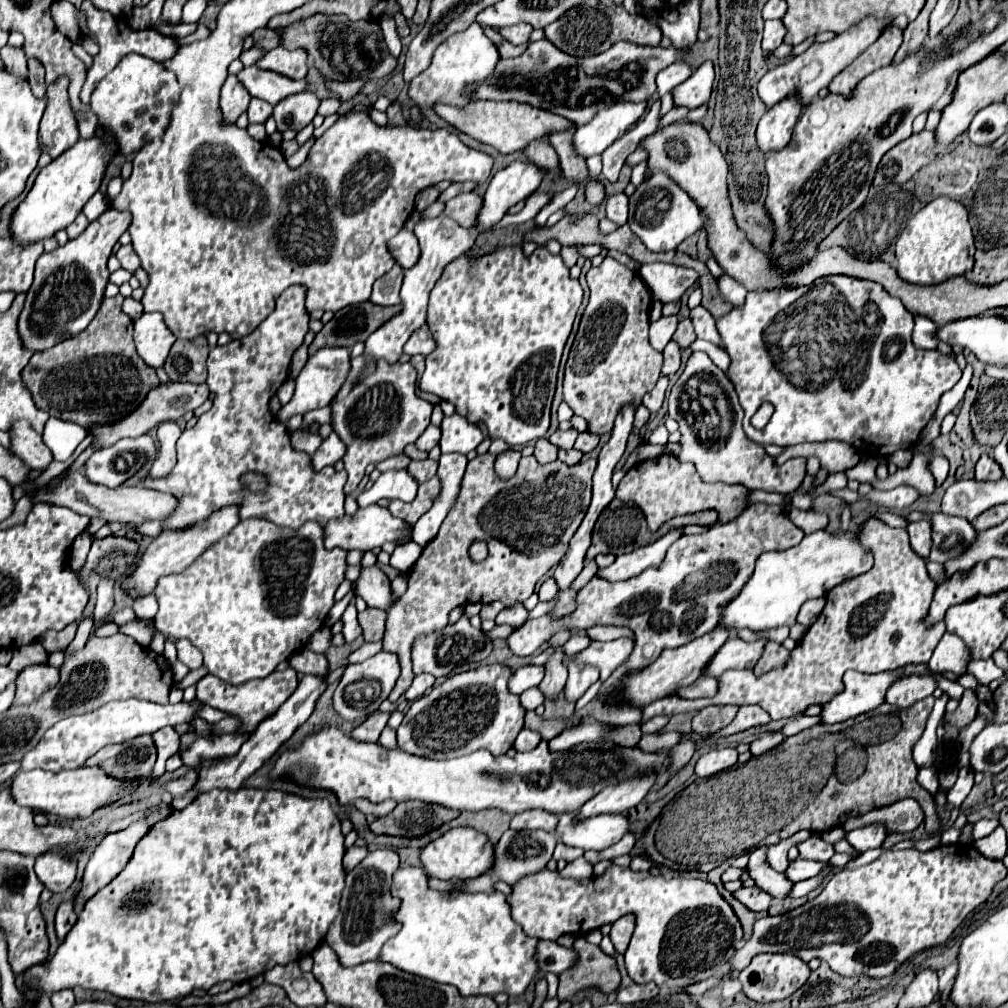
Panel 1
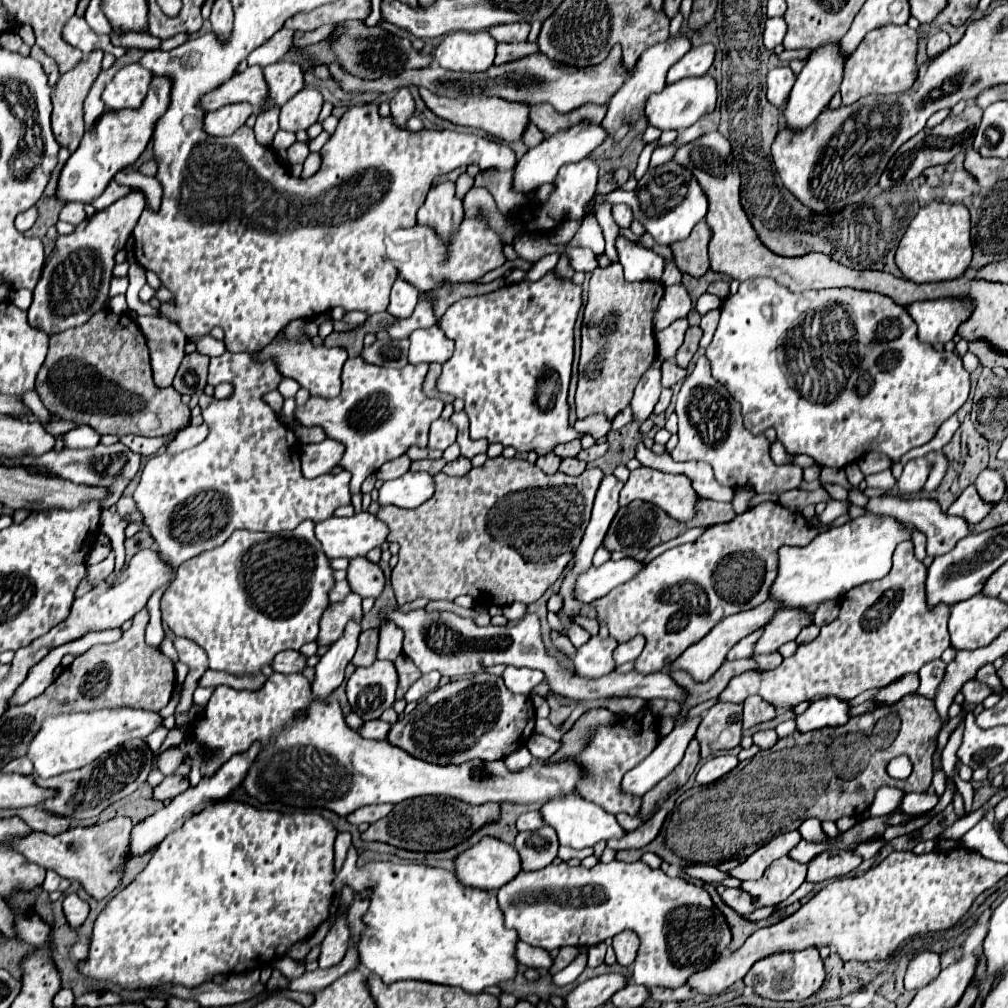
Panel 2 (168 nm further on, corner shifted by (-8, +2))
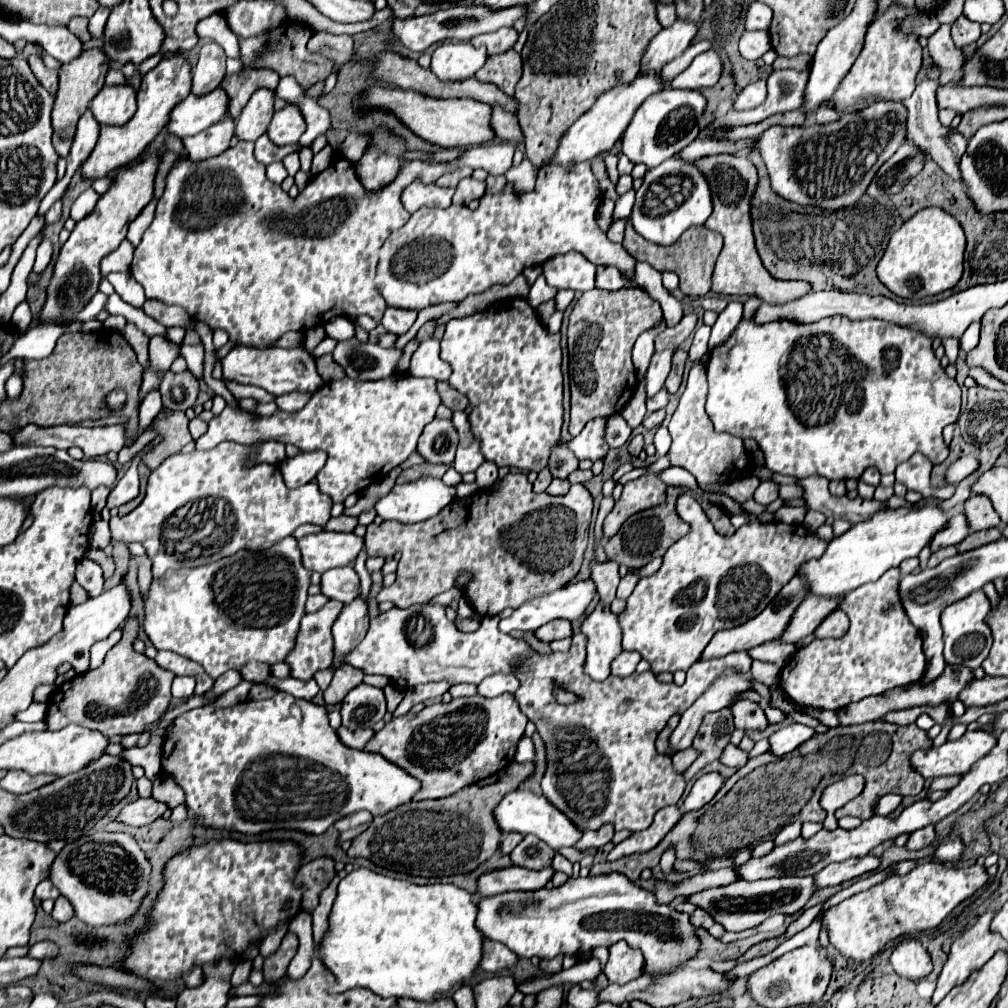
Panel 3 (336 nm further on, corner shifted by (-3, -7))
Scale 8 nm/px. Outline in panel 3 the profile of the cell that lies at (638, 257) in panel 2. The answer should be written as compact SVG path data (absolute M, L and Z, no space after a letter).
M582 162L572 168L544 168L536 180L536 188L528 194L516 194L510 184L502 194L484 194L476 210L470 210L466 206L450 206L446 210L422 208L420 212L412 214L406 226L392 232L380 248L376 272L378 292L384 296L388 306L408 310L422 310L426 306L442 302L460 302L470 294L488 290L492 284L512 282L526 266L542 264L550 256L566 254L570 250L582 252L594 264L618 268L622 278L634 284L632 272L636 268L636 258L628 256L622 244L610 242L596 224L596 210L600 200L602 194L598 180L592 174L590 162Z

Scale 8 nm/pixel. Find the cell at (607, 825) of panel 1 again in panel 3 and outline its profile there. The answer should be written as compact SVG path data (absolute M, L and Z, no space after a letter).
M514 790L514 792L506 794L502 798L502 802L496 806L494 816L496 816L496 822L502 828L502 832L534 834L542 842L546 842L554 852L558 852L564 846L574 846L576 840L580 840L580 836L584 836L584 832L580 832L580 828L576 828L576 824L572 824L572 820L568 820L568 816L564 816L564 812L560 812L556 806L552 806L552 802L548 802L544 796L536 796L530 790Z

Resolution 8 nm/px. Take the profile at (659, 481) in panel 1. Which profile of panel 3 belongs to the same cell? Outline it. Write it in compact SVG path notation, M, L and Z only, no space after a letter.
M646 474L624 484L622 496L616 500L612 512L604 520L604 538L614 536L628 516L660 506L666 500L666 484L656 474Z

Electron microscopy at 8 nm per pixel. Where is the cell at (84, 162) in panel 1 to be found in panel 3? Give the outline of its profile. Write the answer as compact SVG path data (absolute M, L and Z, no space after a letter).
M172 56L164 58L154 70L142 76L142 84L138 88L138 110L136 114L124 124L124 126L102 126L100 128L100 138L88 160L80 166L82 178L84 180L98 180L108 176L110 172L118 170L120 166L128 166L136 158L142 156L146 146L160 134L164 124L168 124L168 112L184 100L190 92L192 76L190 76L190 66L182 56Z

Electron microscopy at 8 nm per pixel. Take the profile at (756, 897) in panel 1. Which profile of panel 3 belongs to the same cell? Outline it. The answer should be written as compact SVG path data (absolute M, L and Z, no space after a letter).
M698 908L698 910L692 914L692 924L694 924L696 928L700 928L700 926L710 928L710 926L714 926L716 922L712 920L712 916L708 916L708 912L704 912L702 908Z

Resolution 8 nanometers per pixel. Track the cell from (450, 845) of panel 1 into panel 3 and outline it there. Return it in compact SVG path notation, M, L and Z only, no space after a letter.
M508 866L500 870L486 872L478 878L476 882L476 894L480 898L484 896L496 896L502 892L510 890L538 890L546 886L546 882L552 878L554 868L544 868L544 872L534 872L534 870L524 870L520 866Z

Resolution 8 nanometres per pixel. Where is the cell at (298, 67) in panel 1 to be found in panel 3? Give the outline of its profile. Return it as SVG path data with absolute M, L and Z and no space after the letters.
M260 88L252 94L248 104L242 108L240 118L236 120L236 136L240 140L256 140L266 132L272 116L274 116L274 90Z

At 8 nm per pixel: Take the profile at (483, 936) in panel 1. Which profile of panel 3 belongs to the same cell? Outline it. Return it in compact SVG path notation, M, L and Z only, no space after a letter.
M368 868L352 870L340 880L340 890L330 914L330 932L320 944L320 956L330 972L336 976L336 986L330 992L344 992L348 988L368 988L382 998L414 998L436 1000L436 994L448 994L456 984L468 982L480 968L484 934L476 928L478 906L472 894L454 884L410 884Z

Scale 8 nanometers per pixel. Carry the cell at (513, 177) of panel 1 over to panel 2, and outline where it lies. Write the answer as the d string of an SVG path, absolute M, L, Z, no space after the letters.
M585 119L577 125L571 125L569 129L557 131L555 135L545 135L543 141L537 147L529 149L519 159L517 169L515 169L515 181L513 181L515 191L527 193L527 191L533 191L533 189L541 187L543 183L551 183L557 177L557 171L559 171L561 165L575 163L575 161L581 161L581 159L589 157L605 139L607 139L607 131L601 125L593 125L589 119Z

